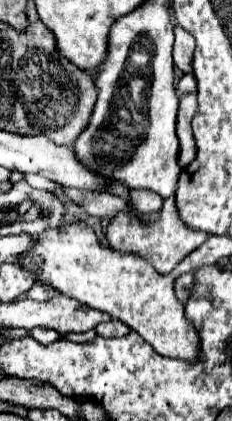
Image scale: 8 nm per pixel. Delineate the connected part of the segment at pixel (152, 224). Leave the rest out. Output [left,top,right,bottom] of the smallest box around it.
[107,197,209,275]

